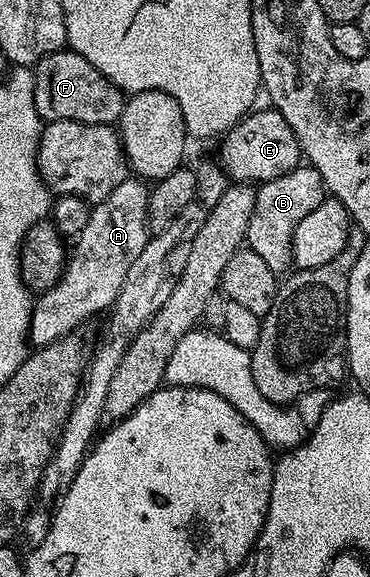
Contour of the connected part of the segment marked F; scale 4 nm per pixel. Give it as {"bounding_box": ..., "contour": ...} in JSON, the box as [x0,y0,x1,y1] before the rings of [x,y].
{"bounding_box":[32,49,124,125],"contour":[[[63,49],[48,53],[35,63],[32,68],[34,76],[34,104],[38,116],[44,121],[63,119],[80,121],[88,125],[108,123],[117,124],[124,104],[124,92],[104,73],[100,73],[83,55]]]}

